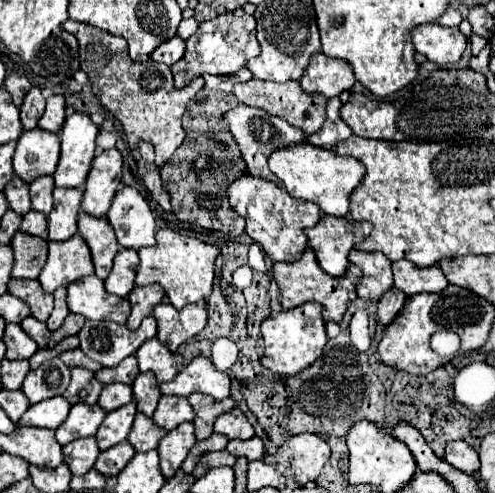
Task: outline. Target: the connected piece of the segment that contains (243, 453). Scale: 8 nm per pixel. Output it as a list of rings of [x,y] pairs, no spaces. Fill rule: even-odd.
[[[257,435],[247,441],[229,441],[227,451],[235,457],[247,457],[249,461],[255,461],[263,457],[263,441]]]

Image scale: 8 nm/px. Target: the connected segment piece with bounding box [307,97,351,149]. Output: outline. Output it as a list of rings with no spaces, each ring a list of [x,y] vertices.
[[[333,97],[327,101],[327,119],[323,123],[323,127],[319,131],[315,131],[315,135],[309,135],[307,141],[317,145],[317,147],[325,147],[325,149],[333,149],[335,143],[343,141],[345,137],[351,137],[351,129],[347,127],[347,123],[339,117],[339,109],[341,109],[341,101],[339,97]]]

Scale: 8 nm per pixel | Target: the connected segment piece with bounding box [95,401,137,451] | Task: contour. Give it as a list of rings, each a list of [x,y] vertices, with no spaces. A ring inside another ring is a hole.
[[[135,401],[127,403],[125,407],[117,409],[117,411],[111,411],[107,413],[105,421],[101,423],[95,439],[97,439],[97,445],[101,451],[121,443],[127,439],[129,431],[131,431],[131,425],[133,425],[133,417],[135,417],[137,409],[135,409]]]

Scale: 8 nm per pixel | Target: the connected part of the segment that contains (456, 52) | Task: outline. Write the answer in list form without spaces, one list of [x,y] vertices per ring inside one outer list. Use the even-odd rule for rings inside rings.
[[[423,23],[413,27],[411,39],[415,43],[415,51],[423,53],[439,67],[457,63],[467,47],[467,39],[459,27],[443,27],[439,23]]]

